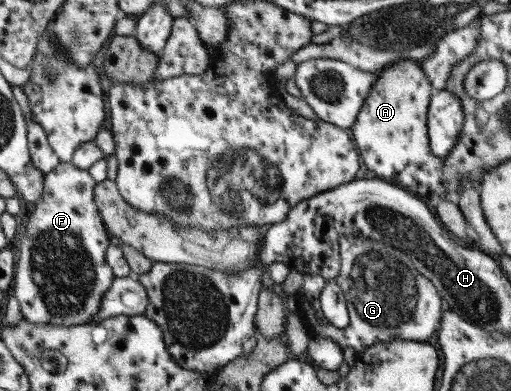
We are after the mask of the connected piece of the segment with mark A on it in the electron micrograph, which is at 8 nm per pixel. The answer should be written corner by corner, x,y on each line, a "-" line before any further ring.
408,57
384,66
349,128
360,159
376,177
396,183
431,204
445,193
441,175
444,158
429,152
426,120
433,90
419,67
416,60

